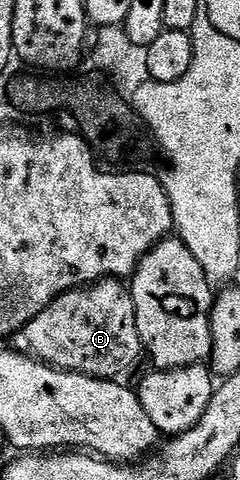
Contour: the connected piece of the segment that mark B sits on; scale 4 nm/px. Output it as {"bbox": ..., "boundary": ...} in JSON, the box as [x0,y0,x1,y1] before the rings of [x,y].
{"bbox":[22,278,142,380],"boundary":[[[101,278],[82,288],[72,288],[50,302],[22,330],[23,347],[27,355],[43,360],[54,368],[64,368],[67,372],[81,372],[99,380],[120,378],[120,375],[142,356],[142,345],[138,334],[138,322],[134,314],[134,298],[129,285],[120,278]]]}

